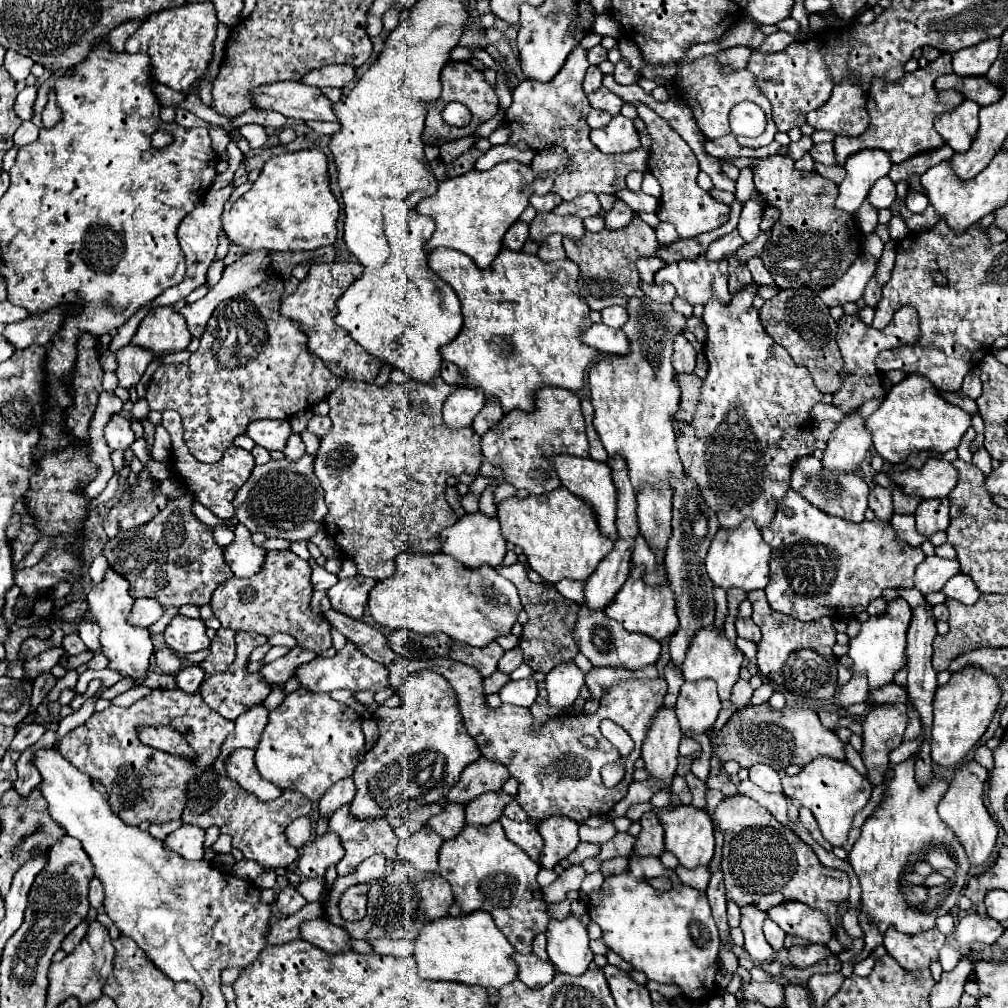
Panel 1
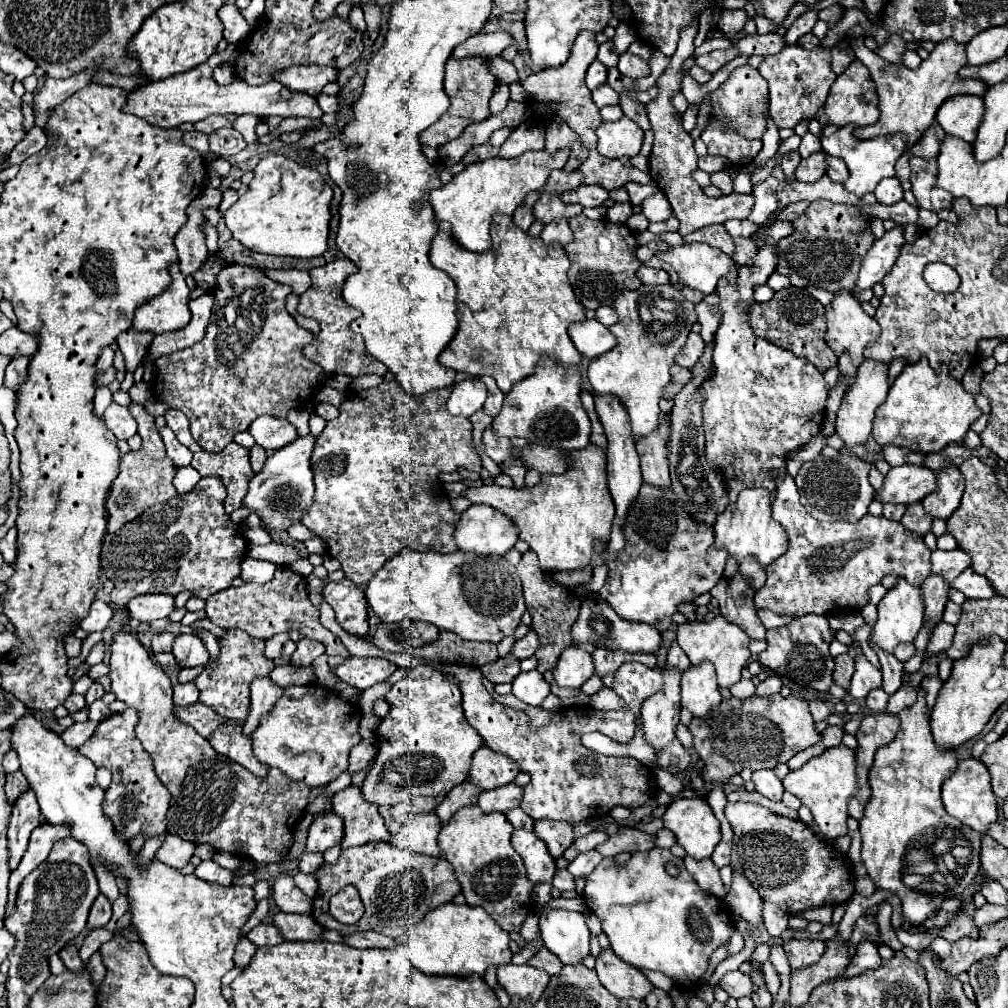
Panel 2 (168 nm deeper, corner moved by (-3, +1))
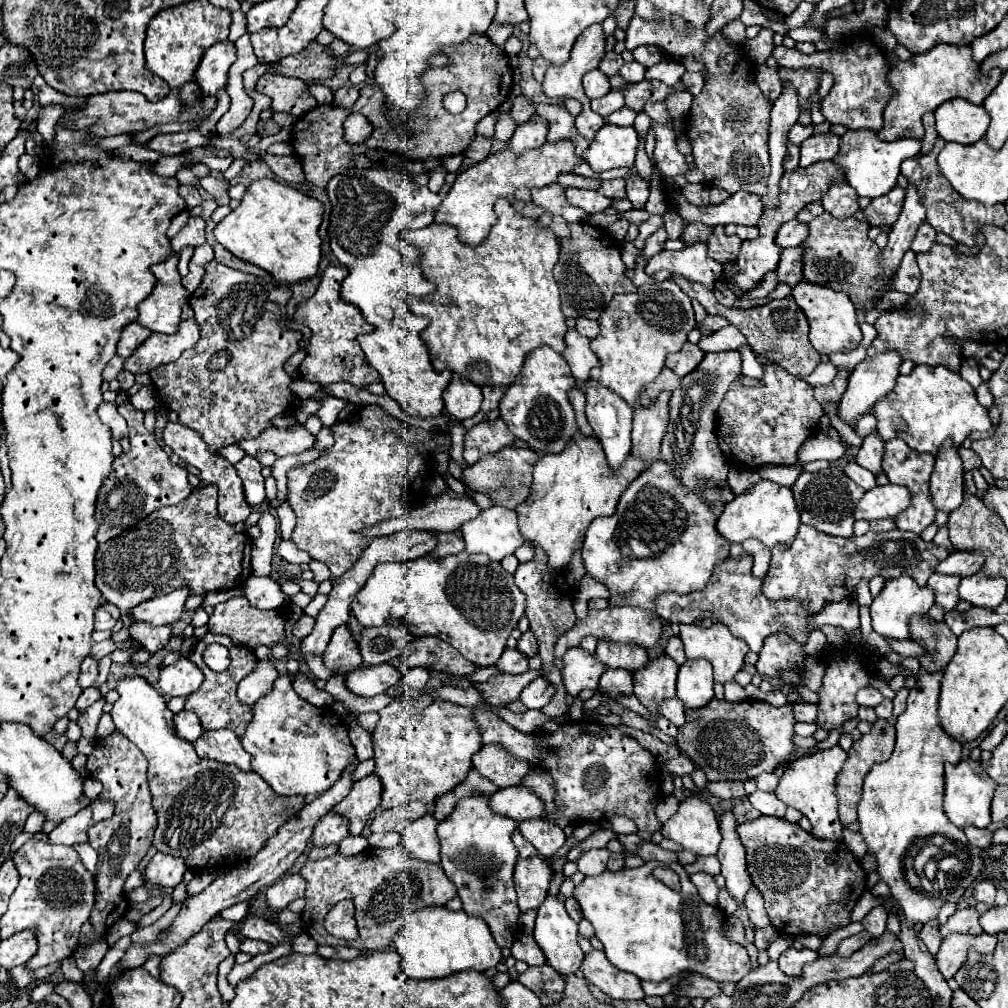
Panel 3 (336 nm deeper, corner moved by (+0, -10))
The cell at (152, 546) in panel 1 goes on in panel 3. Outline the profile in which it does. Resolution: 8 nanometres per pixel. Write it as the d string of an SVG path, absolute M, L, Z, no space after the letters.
M196 487L184 503L160 507L136 527L100 545L96 553L96 587L102 597L114 603L120 613L128 613L132 607L168 595L178 587L188 587L190 595L240 587L252 573L252 539L246 533L236 533L234 525L220 519L216 507L218 487Z

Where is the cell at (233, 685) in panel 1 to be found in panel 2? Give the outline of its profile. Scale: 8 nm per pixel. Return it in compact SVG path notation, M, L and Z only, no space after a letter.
M227 630L223 638L219 638L219 648L215 666L205 666L193 680L199 688L199 702L213 708L223 718L243 722L249 714L249 684L259 676L269 676L275 664L263 656L263 640L251 638L243 630Z

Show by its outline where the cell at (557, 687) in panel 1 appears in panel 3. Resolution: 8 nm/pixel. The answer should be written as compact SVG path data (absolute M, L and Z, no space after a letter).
M582 647L568 649L566 655L562 657L562 661L564 661L564 669L562 669L564 685L566 685L566 691L574 699L568 714L572 721L580 721L583 716L581 706L583 703L578 695L582 689L594 689L596 691L598 679L604 673L604 667L600 667L600 661L594 655L588 655Z

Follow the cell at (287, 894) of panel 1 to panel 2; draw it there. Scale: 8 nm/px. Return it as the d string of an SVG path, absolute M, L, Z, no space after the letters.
M281 876L273 884L273 900L281 912L311 912L311 900L295 886L293 876Z

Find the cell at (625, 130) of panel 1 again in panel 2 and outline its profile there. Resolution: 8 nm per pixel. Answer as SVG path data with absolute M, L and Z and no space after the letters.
M621 116L617 122L601 122L597 128L597 138L597 152L601 156L631 158L641 150L643 130L627 116Z

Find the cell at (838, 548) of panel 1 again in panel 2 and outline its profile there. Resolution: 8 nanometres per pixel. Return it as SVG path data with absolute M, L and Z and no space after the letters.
M789 474L775 476L775 484L777 484L777 502L773 502L773 518L779 520L779 522L785 526L785 530L787 530L787 534L789 534L789 548L787 548L787 552L785 552L783 556L779 556L777 560L773 560L771 566L767 566L767 582L765 582L765 586L755 594L755 604L757 604L757 608L771 608L775 614L795 614L795 616L805 616L805 614L813 614L813 612L815 612L815 614L827 614L827 612L833 612L833 610L853 610L853 612L859 612L859 610L867 604L867 588L879 584L883 576L887 576L887 574L903 576L903 578L907 578L913 586L919 586L919 584L923 584L923 580L931 574L931 560L929 560L931 550L925 546L923 538L915 536L915 532L907 532L907 530L901 526L901 522L887 520L887 518L883 518L883 516L875 518L875 516L871 516L871 514L863 516L863 520L859 520L857 524L851 524L851 522L819 522L819 520L815 520L815 518L801 506L797 486L795 486L795 482L793 482L793 478L791 478Z

